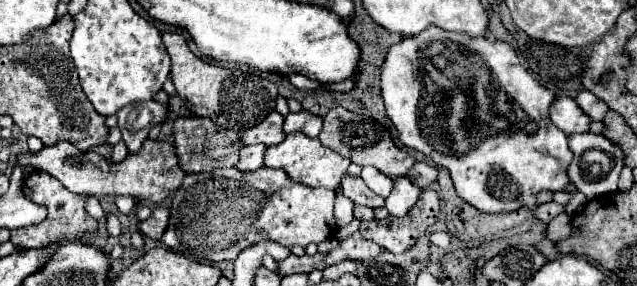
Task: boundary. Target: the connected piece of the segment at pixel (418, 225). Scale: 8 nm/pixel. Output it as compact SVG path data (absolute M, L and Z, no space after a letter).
M424 190L414 208L406 216L366 220L360 224L360 234L368 240L374 240L392 254L402 254L406 252L406 248L414 246L420 232L424 232L430 224L436 222L438 210L440 210L438 194L434 190Z

